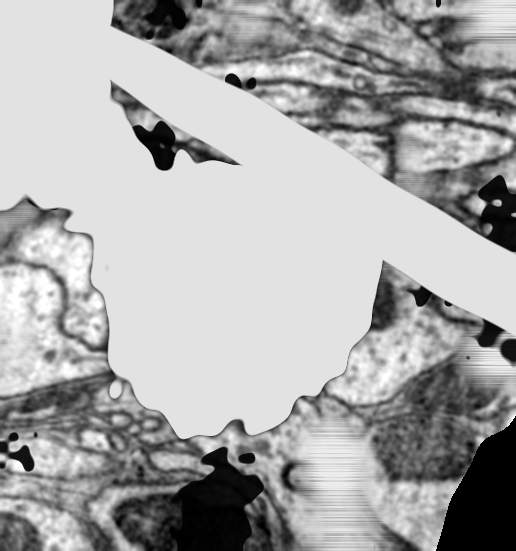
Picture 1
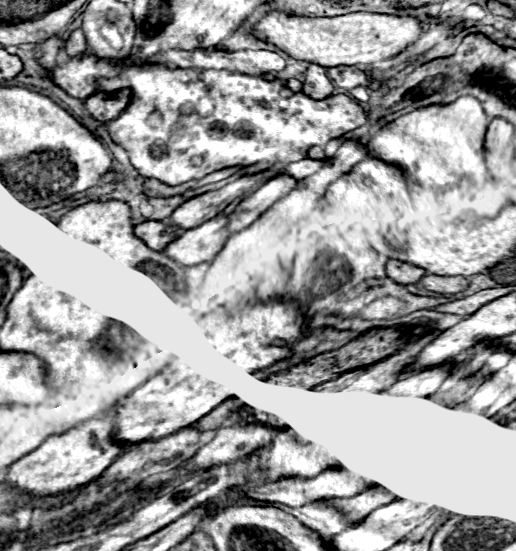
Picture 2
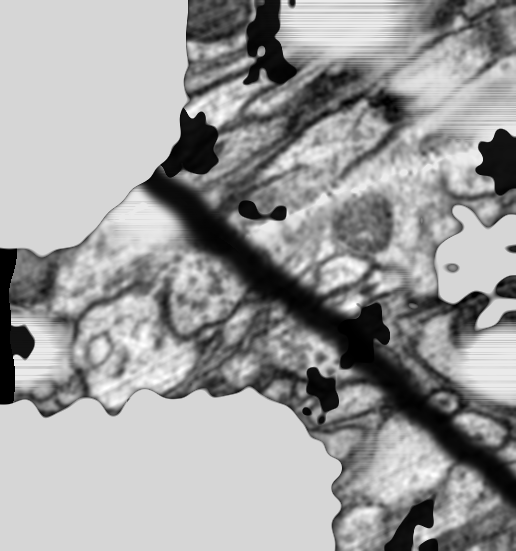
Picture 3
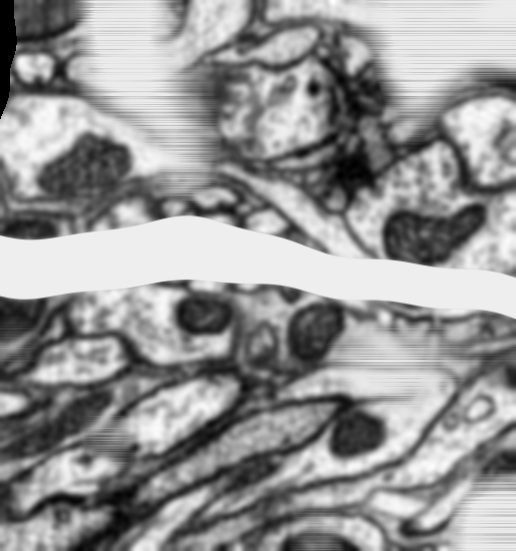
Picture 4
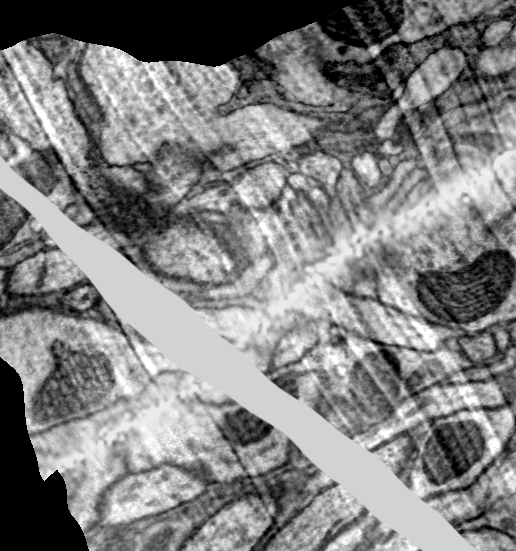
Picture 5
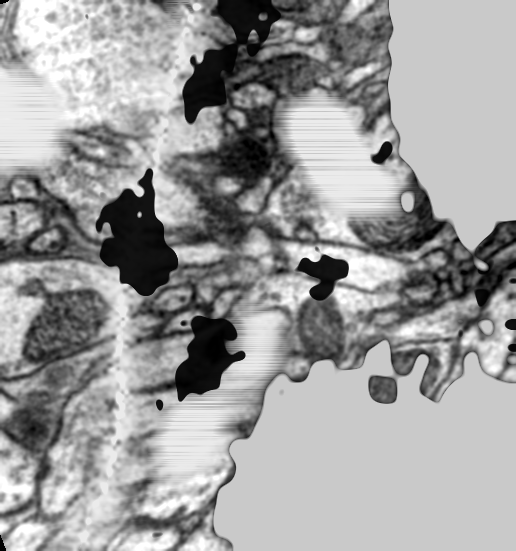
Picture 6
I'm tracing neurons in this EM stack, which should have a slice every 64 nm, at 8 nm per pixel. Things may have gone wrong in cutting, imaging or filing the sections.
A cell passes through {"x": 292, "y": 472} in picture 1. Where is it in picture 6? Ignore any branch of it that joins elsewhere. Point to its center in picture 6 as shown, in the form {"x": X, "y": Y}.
{"x": 51, "y": 242}

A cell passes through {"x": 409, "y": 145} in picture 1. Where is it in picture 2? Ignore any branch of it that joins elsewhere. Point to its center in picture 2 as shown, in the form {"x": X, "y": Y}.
{"x": 64, "y": 463}

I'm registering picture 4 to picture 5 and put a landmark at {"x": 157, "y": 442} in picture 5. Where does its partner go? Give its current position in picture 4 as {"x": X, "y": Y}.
{"x": 118, "y": 313}

